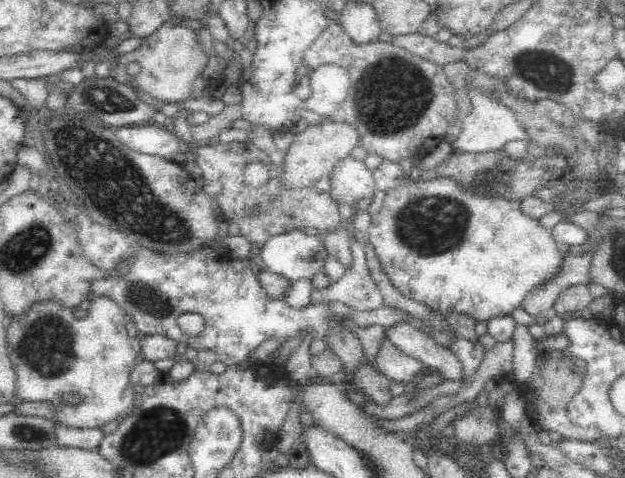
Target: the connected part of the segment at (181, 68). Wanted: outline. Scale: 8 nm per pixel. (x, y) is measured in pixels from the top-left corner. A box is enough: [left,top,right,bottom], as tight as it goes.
[114,22,208,102]

